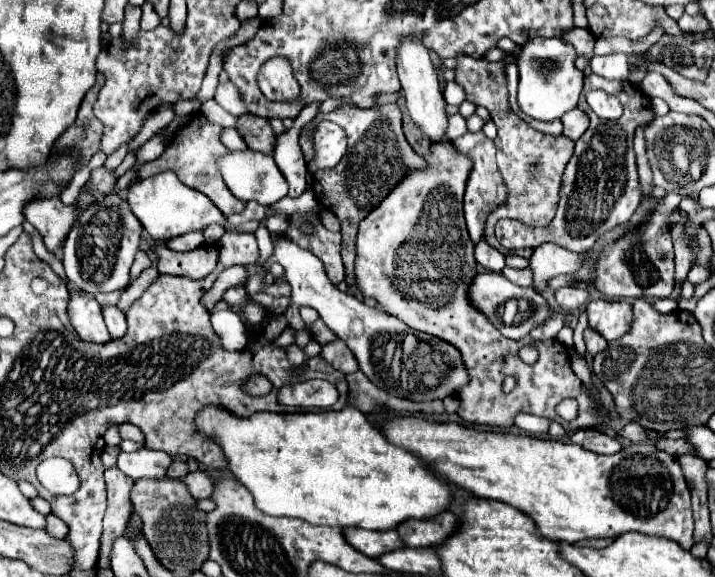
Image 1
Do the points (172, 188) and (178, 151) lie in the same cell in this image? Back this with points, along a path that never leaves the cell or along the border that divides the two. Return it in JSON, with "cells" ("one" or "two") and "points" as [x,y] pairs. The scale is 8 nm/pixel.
{"cells":"two","points":[[137,180],[149,179],[164,171],[173,171],[185,186],[206,195],[226,218]]}

